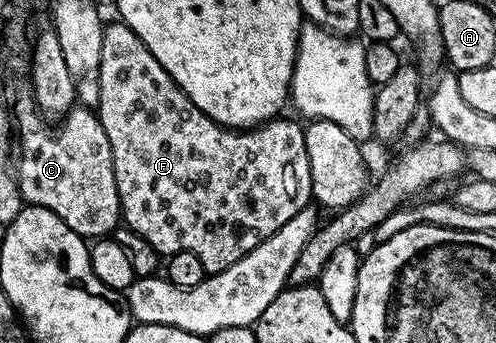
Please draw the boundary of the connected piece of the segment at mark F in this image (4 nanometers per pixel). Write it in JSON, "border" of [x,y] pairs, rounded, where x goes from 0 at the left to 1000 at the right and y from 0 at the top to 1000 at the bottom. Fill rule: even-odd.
{"border":[[[234,55],[230,67],[212,70],[210,111],[206,114],[206,184],[198,207],[198,265],[202,268],[202,303],[198,309],[198,338],[206,370],[214,382],[214,405],[222,405],[222,440],[230,464],[230,522],[238,534],[238,580],[242,583],[242,630],[248,653],[260,668],[268,668],[310,732],[325,743],[345,743],[383,732],[407,755],[407,778],[413,799],[444,796],[484,755],[500,735],[512,732],[524,708],[540,688],[552,685],[569,650],[585,650],[601,615],[623,606],[631,583],[627,551],[625,464],[619,461],[617,405],[613,402],[615,367],[603,350],[565,353],[550,347],[530,364],[516,367],[514,376],[478,382],[456,376],[431,347],[423,347],[383,292],[373,271],[351,242],[351,230],[302,160],[302,149],[270,102],[270,90],[248,61]]]}

